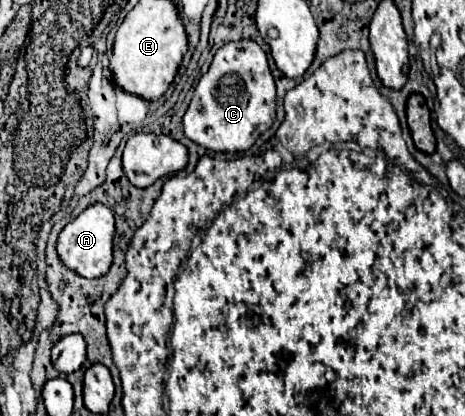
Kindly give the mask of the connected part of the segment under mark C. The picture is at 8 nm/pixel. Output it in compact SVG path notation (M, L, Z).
M241 39L223 45L215 53L209 71L197 83L193 99L183 115L183 133L193 143L215 153L239 153L247 151L257 141L257 137L273 125L273 119L275 119L275 81L269 71L267 55L255 41Z

